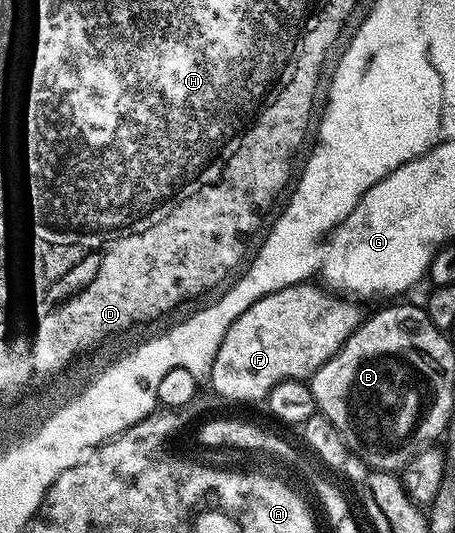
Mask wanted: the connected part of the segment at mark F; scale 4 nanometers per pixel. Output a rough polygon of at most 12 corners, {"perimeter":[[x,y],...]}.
{"perimeter":[[314,284],[262,296],[210,376],[232,403],[311,380],[360,327]]}

